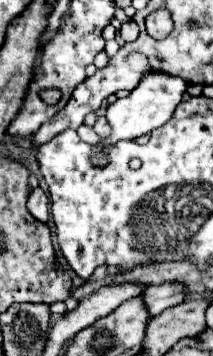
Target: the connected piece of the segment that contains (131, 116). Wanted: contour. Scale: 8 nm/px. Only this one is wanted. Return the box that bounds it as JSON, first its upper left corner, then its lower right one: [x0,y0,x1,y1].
[90,72,188,168]

